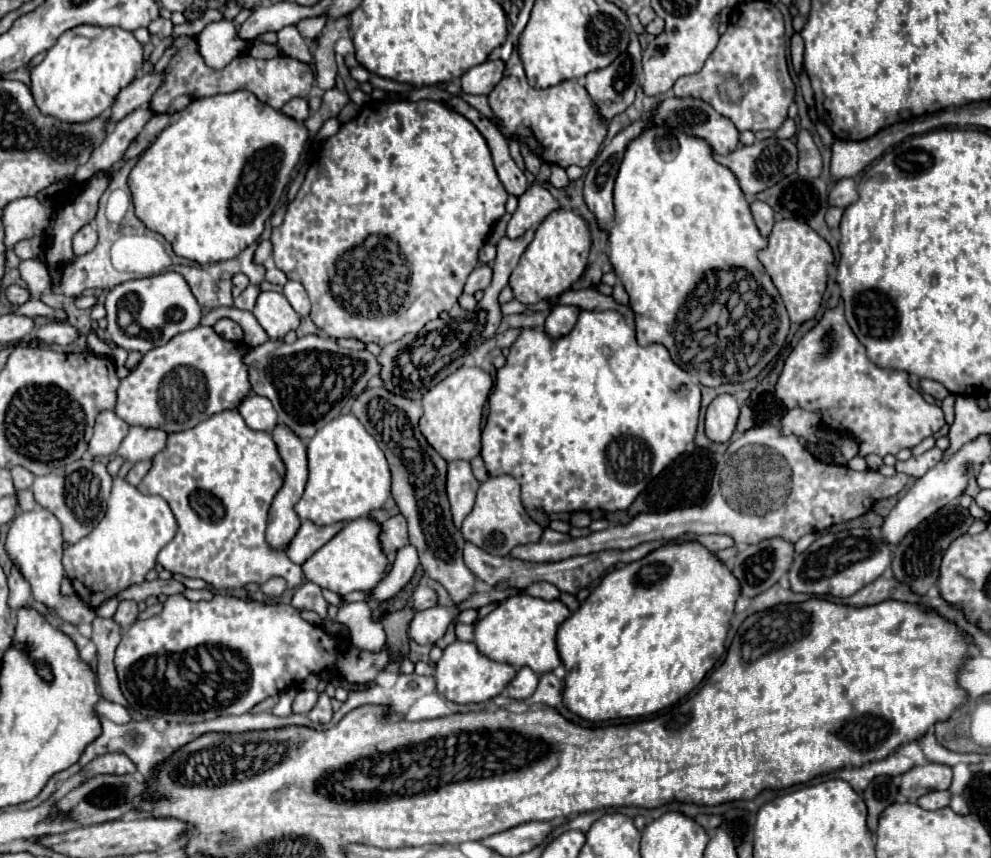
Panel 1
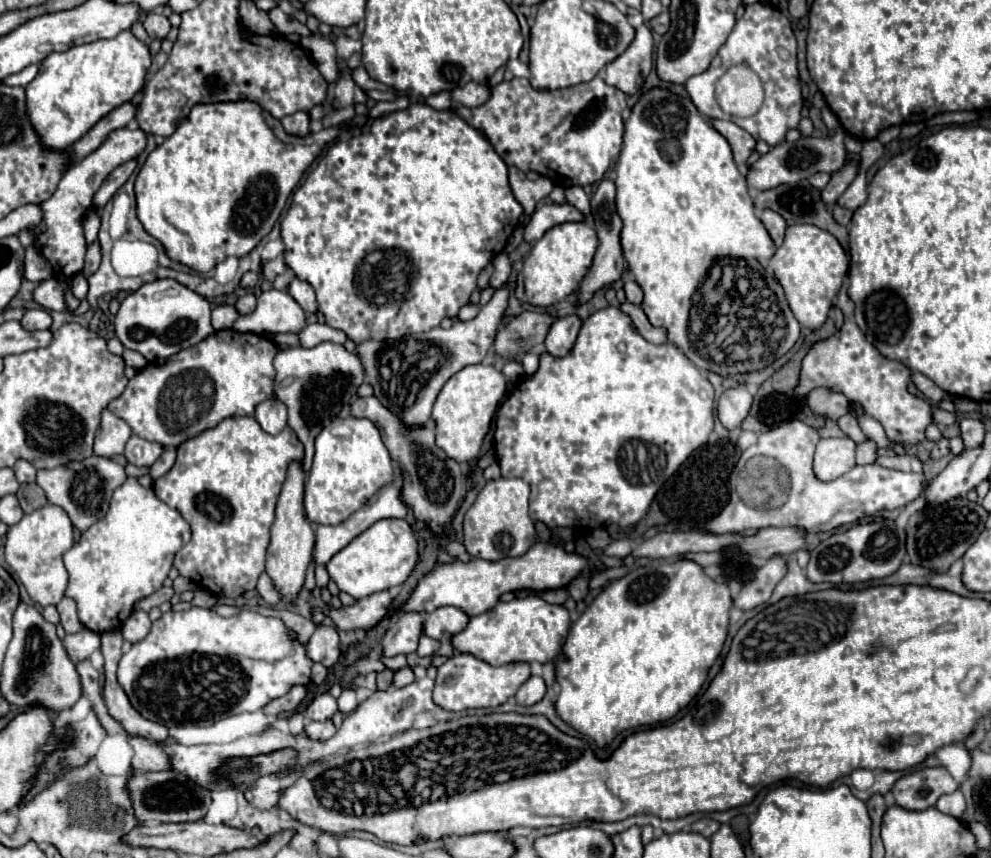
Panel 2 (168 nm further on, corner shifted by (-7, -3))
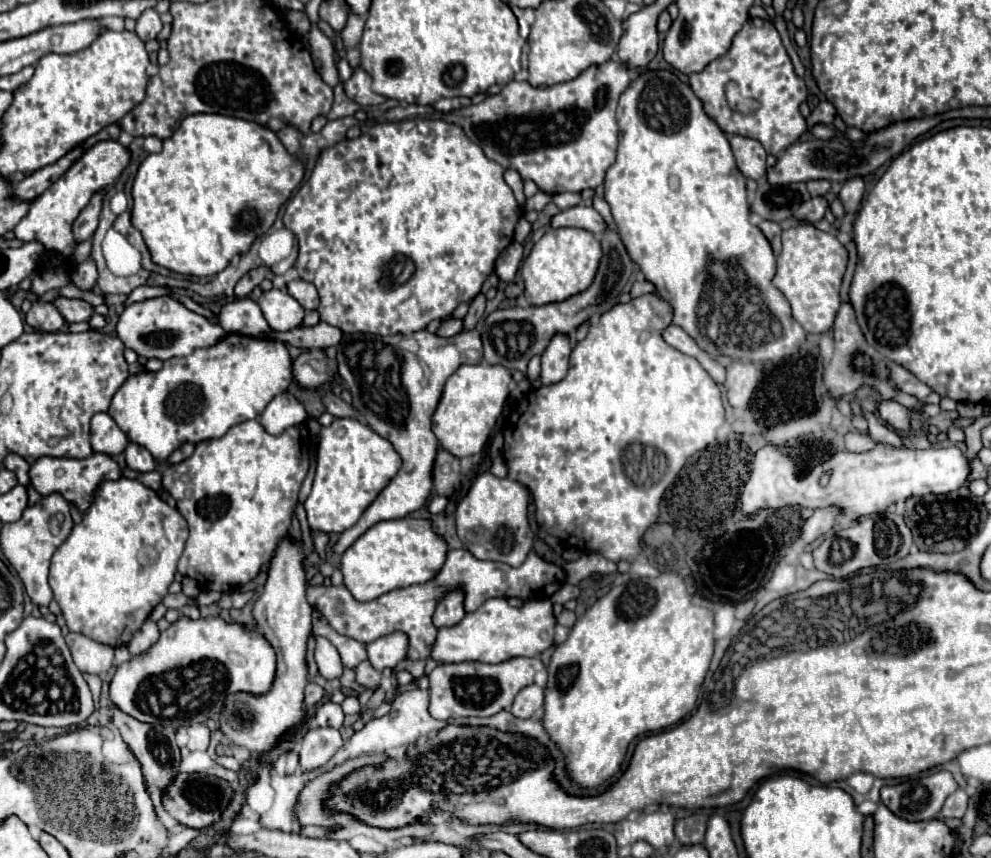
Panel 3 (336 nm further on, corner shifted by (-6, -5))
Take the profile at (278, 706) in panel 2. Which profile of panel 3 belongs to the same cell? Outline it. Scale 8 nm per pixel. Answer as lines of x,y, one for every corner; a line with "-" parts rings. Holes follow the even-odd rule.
308,683
306,685
306,689
304,689
304,705
306,707
316,705
322,697
324,697
324,689
322,687
318,687
316,683

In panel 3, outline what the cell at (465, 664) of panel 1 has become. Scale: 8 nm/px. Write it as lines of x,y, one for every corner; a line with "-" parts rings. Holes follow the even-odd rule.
514,657
498,665
486,663
440,663
430,675
430,715
434,719
452,717
490,717
502,709
510,709
516,693
534,683
534,675
542,671
540,657

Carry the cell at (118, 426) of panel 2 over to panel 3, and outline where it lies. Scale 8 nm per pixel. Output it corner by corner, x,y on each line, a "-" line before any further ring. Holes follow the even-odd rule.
96,413
92,417
90,431
92,431
90,443
96,453
114,457
122,453
128,445
128,437
120,431
120,427
114,423
114,419
108,413

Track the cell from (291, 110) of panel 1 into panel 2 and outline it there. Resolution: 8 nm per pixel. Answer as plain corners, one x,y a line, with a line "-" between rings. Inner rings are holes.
299,111
299,113
293,113
293,115
287,115
281,119
285,131
289,135
295,135
295,137
305,137
309,135
309,115

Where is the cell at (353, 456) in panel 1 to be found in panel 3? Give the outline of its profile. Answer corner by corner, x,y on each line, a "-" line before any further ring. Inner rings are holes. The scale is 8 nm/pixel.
308,419
306,423
312,429
312,433
320,437
320,441
318,441
316,477
314,477
312,491
310,491
310,495
308,495
306,503
304,503
306,513
308,513
308,523
310,523
310,529
314,529
314,531
342,533
342,531
350,529
360,519
364,509
376,499
376,495
398,473
402,461
400,461
398,453
394,451
394,447
386,439
382,439
372,427
368,427
362,421
356,421
356,419
334,419
332,425
328,425
328,427
320,425
316,419

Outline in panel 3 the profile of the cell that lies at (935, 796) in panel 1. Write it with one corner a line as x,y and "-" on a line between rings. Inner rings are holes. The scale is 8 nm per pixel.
958,789
954,791
946,801
944,801
944,807
942,807
942,815
944,817
958,817
962,819
964,813
966,813
966,807
968,807
968,795
964,789

